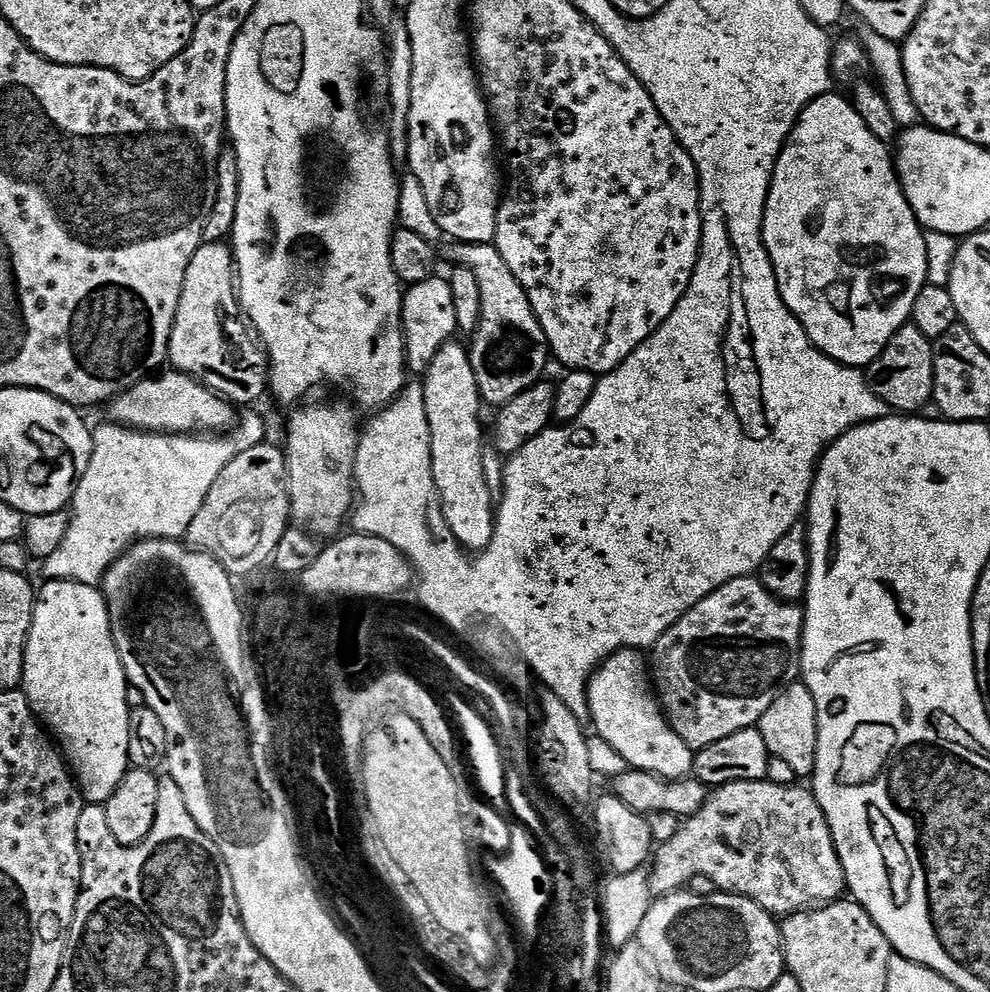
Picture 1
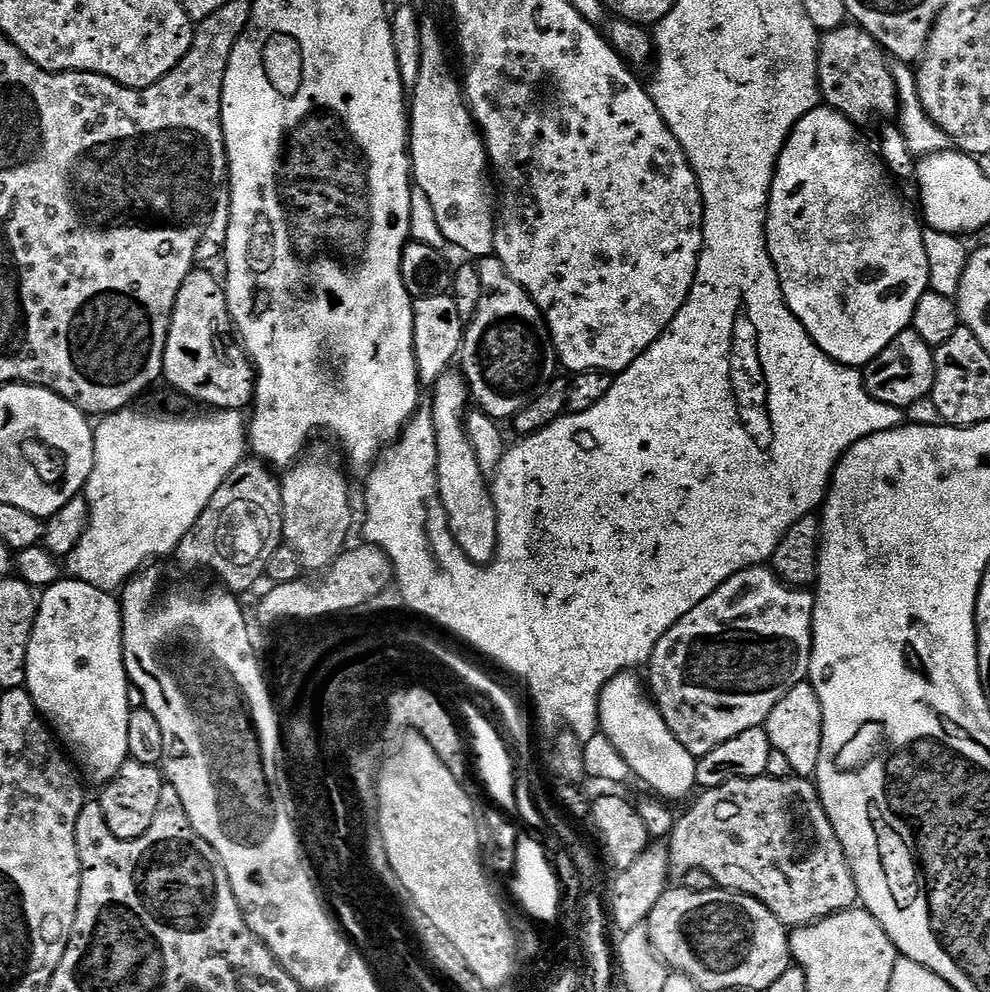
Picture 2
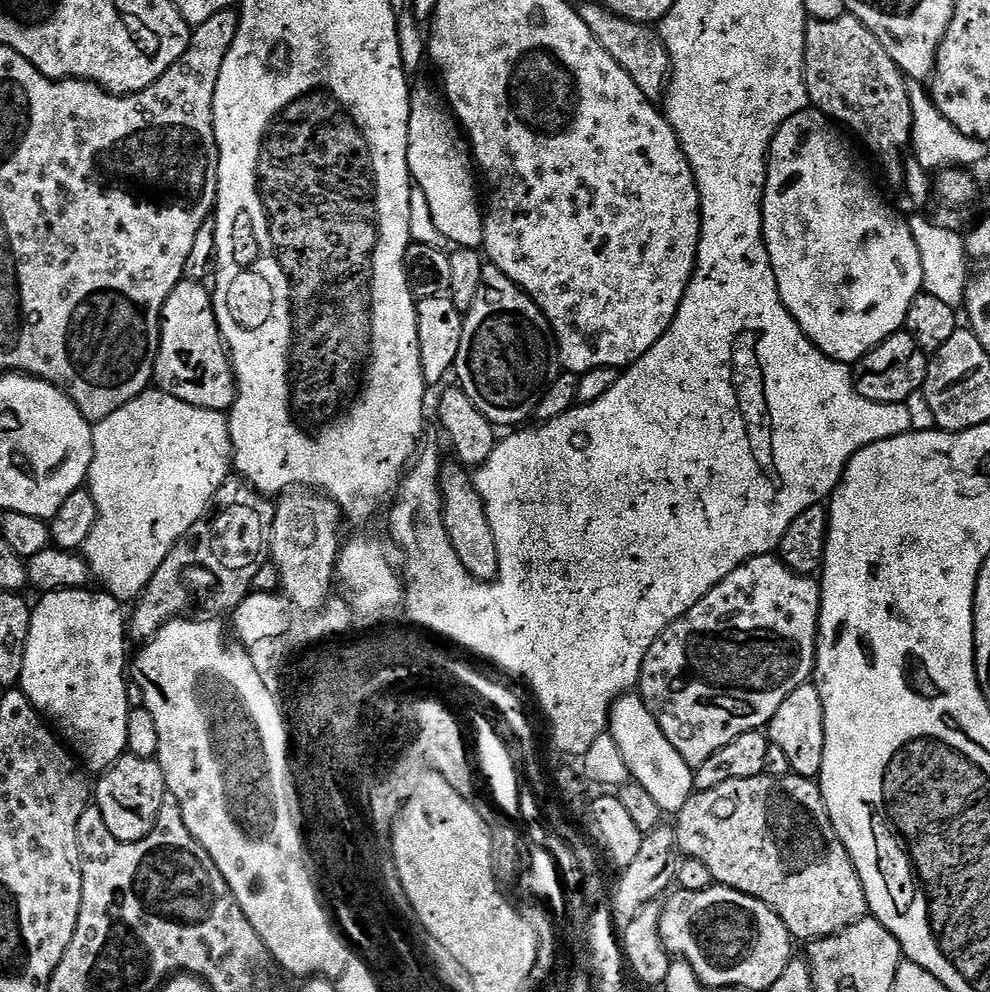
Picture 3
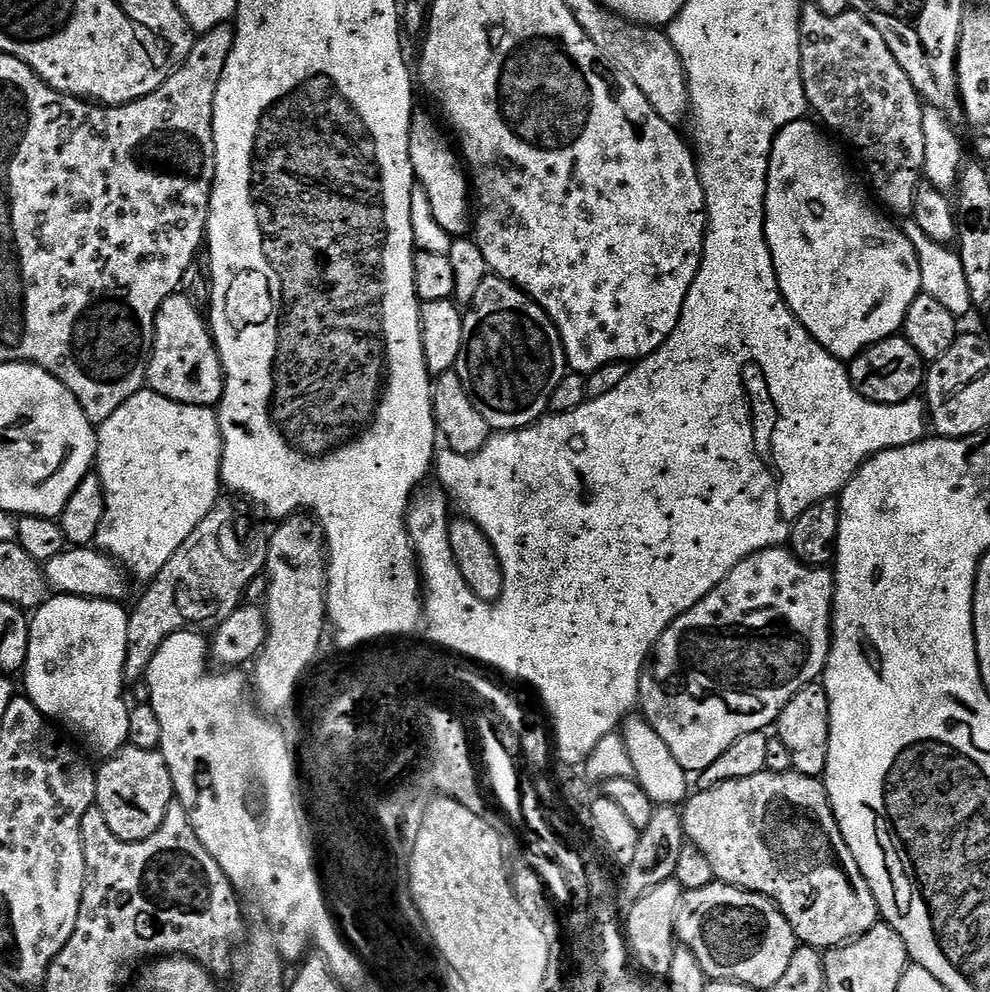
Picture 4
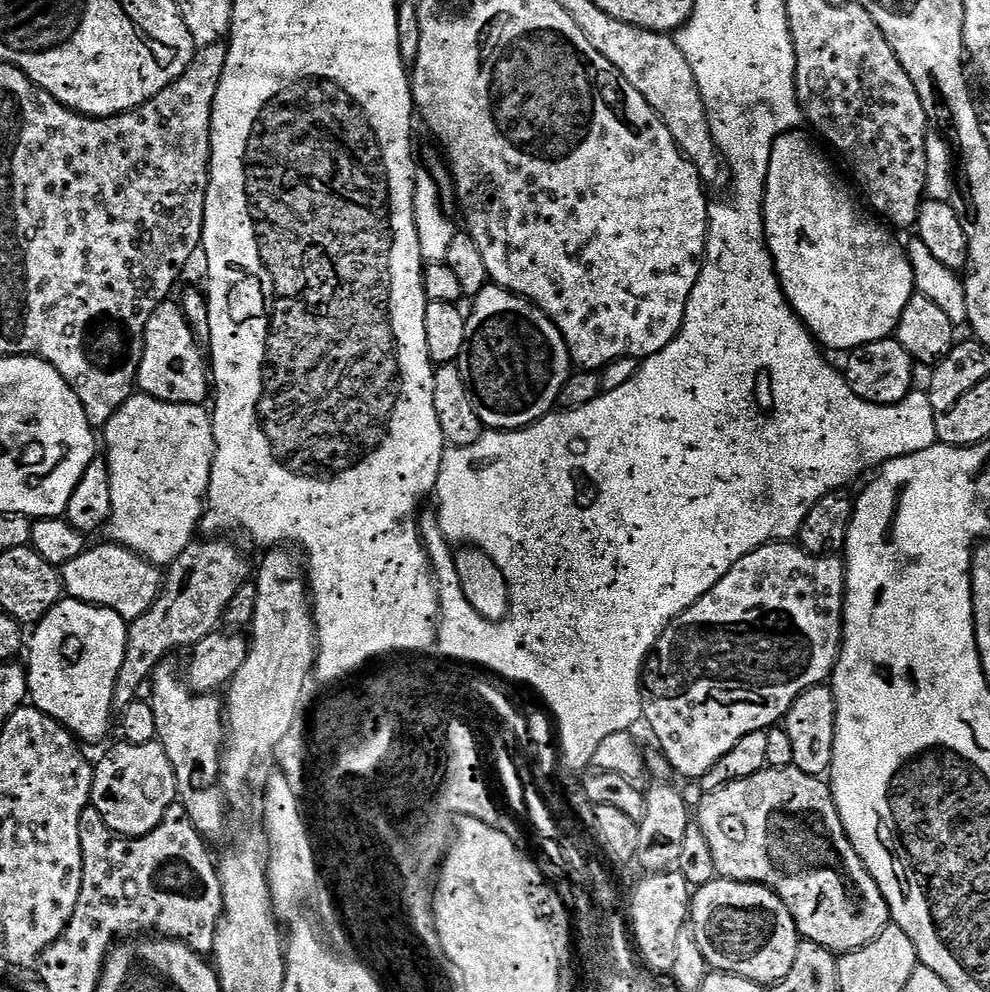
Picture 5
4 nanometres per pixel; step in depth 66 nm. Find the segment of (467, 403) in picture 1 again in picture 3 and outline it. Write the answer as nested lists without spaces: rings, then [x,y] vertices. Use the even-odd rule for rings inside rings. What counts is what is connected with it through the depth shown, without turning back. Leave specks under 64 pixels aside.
[[[445,463],[440,477],[440,488],[444,497],[446,534],[454,546],[454,554],[458,554],[462,566],[466,566],[466,570],[475,580],[495,581],[500,575],[498,546],[494,542],[494,530],[490,530],[490,522],[484,513],[482,498],[476,494],[473,477],[459,463]]]

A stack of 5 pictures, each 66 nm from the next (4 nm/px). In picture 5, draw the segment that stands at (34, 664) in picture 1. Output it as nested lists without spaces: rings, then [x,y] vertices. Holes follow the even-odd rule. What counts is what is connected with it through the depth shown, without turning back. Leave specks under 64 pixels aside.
[[[62,598],[31,629],[30,639],[26,644],[26,657],[28,656],[28,664],[26,663],[26,675],[28,678],[28,696],[30,697],[31,703],[35,706],[35,708],[42,710],[50,718],[57,720],[61,726],[67,728],[68,731],[76,737],[77,741],[83,742],[85,745],[98,743],[99,740],[107,734],[108,727],[110,727],[111,724],[113,727],[114,712],[112,716],[112,708],[114,709],[114,701],[116,698],[118,670],[122,670],[122,658],[126,658],[128,626],[129,621],[123,620],[123,618],[121,618],[114,610],[110,610],[109,608],[99,608],[96,604],[87,604],[81,600]]]

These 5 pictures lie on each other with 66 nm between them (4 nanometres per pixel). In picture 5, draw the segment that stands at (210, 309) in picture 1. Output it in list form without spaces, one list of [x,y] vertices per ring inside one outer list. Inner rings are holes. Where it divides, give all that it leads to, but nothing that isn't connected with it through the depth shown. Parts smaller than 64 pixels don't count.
[[[165,302],[159,304],[150,314],[150,322],[146,322],[144,331],[144,356],[138,366],[136,375],[136,388],[143,395],[153,396],[162,402],[171,404],[204,404],[210,396],[210,368],[206,363],[206,352],[201,345],[196,343],[196,335],[186,322],[184,312],[179,303]]]

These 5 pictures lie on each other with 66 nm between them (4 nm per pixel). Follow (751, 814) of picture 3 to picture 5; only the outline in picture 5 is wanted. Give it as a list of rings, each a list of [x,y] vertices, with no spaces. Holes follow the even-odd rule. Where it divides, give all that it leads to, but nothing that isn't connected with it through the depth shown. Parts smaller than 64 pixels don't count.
[[[765,766],[750,778],[735,780],[712,792],[704,792],[700,803],[695,805],[694,822],[702,834],[706,834],[706,842],[714,853],[717,873],[725,880],[764,884],[770,891],[776,892],[786,910],[790,910],[796,930],[803,939],[834,954],[843,954],[874,942],[874,938],[878,938],[878,934],[888,927],[890,917],[886,898],[854,850],[842,826],[832,789],[821,777],[806,774],[795,766]]]

